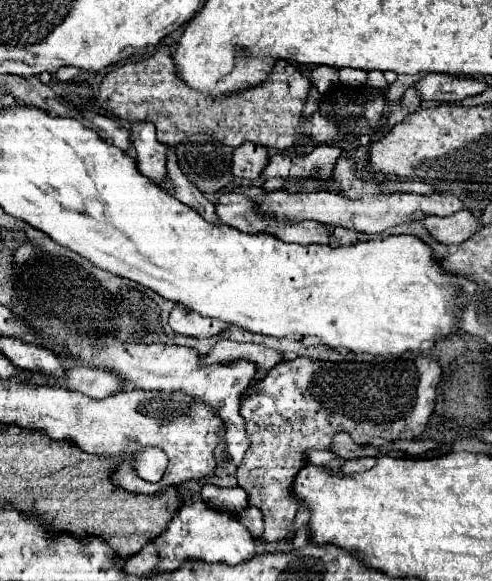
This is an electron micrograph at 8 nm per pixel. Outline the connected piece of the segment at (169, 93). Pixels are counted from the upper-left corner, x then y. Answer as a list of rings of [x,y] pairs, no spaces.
[[[161,47],[153,57],[137,63],[125,63],[109,71],[103,77],[97,101],[101,109],[129,123],[151,121],[157,127],[159,141],[167,145],[177,145],[195,133],[209,133],[219,143],[231,147],[253,141],[279,151],[305,147],[309,141],[315,145],[345,141],[349,127],[335,123],[335,107],[325,99],[319,101],[319,107],[309,117],[303,113],[309,91],[309,77],[305,77],[295,65],[279,61],[273,67],[267,83],[261,83],[251,91],[243,91],[243,95],[203,99],[199,91],[191,91],[183,81],[177,79],[171,51]]]

